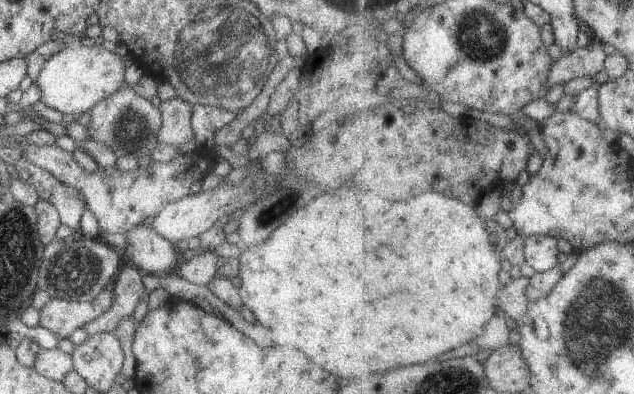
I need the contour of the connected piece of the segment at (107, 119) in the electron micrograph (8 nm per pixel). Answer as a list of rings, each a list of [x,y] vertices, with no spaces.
[[[124,82],[116,92],[96,102],[88,111],[88,115],[89,123],[86,130],[89,139],[104,144],[118,160],[128,154],[134,158],[140,158],[144,154],[149,156],[149,152],[156,144],[157,132],[161,125],[161,112],[150,103],[150,100],[139,97]]]

